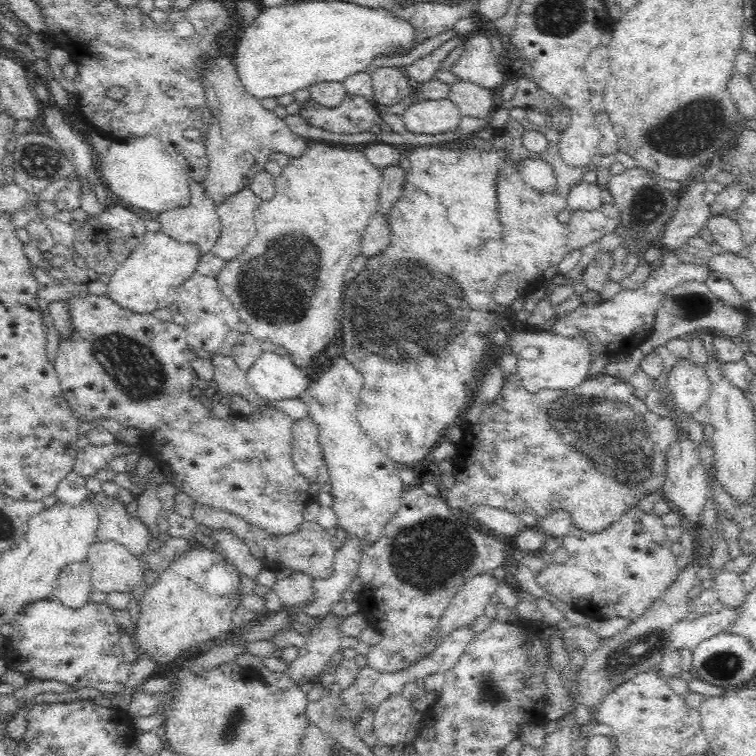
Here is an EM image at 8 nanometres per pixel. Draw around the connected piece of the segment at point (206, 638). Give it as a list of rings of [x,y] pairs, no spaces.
[[[193,542],[191,549],[180,558],[172,561],[169,567],[160,572],[157,581],[148,587],[139,600],[140,614],[133,629],[133,643],[137,654],[145,654],[157,666],[172,666],[176,664],[178,655],[184,650],[194,650],[214,640],[221,640],[234,630],[232,613],[241,600],[241,573],[231,562],[225,560],[223,553],[210,551],[200,544]]]

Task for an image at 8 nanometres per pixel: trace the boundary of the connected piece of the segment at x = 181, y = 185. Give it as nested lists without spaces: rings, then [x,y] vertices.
[[[156,136],[112,141],[104,153],[95,153],[95,158],[99,180],[109,187],[115,200],[122,200],[123,205],[160,214],[190,204],[190,179]]]

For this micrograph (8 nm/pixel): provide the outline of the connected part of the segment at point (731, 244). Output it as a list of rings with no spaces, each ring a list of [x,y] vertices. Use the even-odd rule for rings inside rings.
[[[716,214],[708,218],[706,227],[713,236],[713,240],[720,244],[723,252],[739,254],[744,249],[741,228],[736,220]]]

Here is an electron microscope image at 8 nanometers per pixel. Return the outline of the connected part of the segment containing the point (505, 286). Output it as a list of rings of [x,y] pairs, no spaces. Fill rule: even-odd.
[[[529,109],[519,121],[506,118],[503,125],[498,129],[493,140],[486,141],[480,139],[476,134],[462,135],[458,140],[444,143],[443,146],[462,146],[466,148],[504,147],[506,158],[499,164],[495,178],[497,193],[497,209],[500,224],[506,228],[508,238],[501,249],[501,256],[504,271],[495,284],[496,290],[493,292],[493,299],[497,305],[508,306],[512,304],[519,293],[535,290],[541,284],[542,278],[550,280],[555,274],[558,264],[567,253],[572,250],[582,249],[592,242],[599,241],[600,238],[617,230],[621,223],[619,210],[610,203],[604,203],[597,209],[580,209],[570,211],[570,221],[567,224],[560,223],[556,218],[558,212],[566,210],[567,198],[572,190],[572,186],[582,181],[582,176],[587,172],[587,166],[573,168],[568,166],[559,155],[557,147],[560,132],[550,128],[550,123],[544,113]],[[526,130],[536,130],[544,134],[549,140],[547,149],[544,152],[533,153],[522,145],[522,136]],[[524,159],[540,159],[550,163],[556,175],[557,190],[555,194],[542,193],[536,191],[532,186],[528,186],[521,177],[520,169]]]

